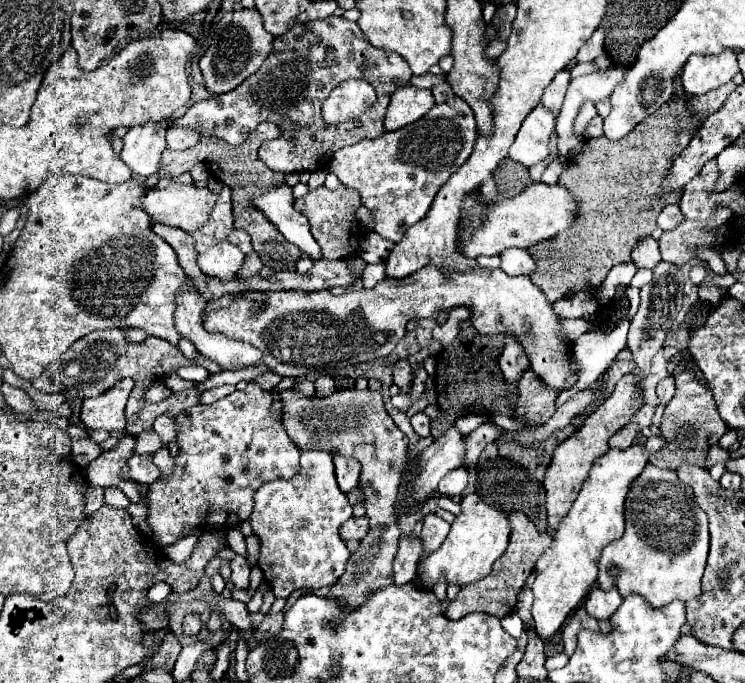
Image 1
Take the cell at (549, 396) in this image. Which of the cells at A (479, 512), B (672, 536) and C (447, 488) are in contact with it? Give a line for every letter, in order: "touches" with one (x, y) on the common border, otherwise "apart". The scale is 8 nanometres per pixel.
A: apart
B: apart
C: apart

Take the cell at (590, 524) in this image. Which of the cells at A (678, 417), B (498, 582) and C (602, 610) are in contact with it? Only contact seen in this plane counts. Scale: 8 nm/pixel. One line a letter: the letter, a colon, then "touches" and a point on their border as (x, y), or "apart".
A: touches (660, 449)
B: touches (545, 550)
C: touches (588, 594)

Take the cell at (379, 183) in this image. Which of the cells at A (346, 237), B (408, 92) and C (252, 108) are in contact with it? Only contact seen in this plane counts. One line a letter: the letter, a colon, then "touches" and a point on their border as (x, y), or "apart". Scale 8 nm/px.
A: touches (354, 190)
B: touches (413, 122)
C: touches (351, 144)

